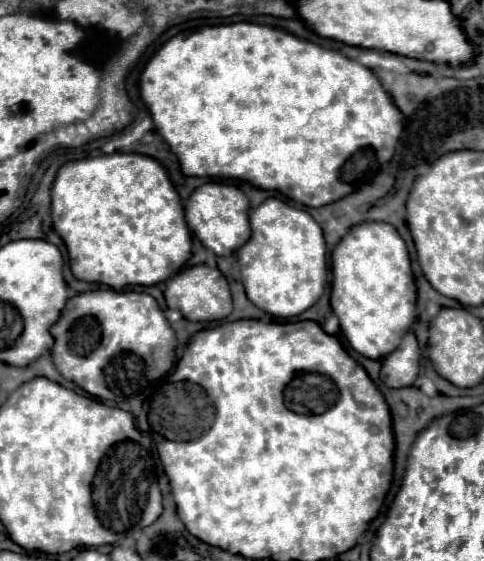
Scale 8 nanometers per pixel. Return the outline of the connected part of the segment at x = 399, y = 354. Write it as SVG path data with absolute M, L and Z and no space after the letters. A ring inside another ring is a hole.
M408 331L406 337L402 339L402 345L382 361L380 379L384 381L386 387L394 387L394 389L408 387L414 383L418 371L420 371L418 341L414 333Z

